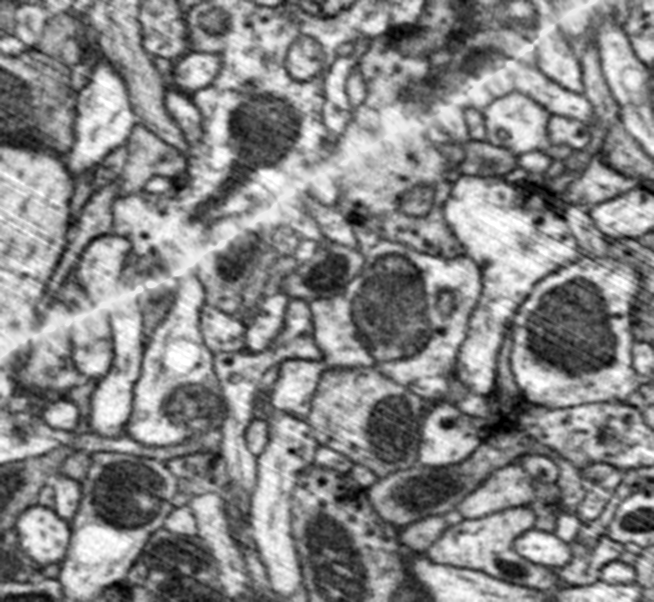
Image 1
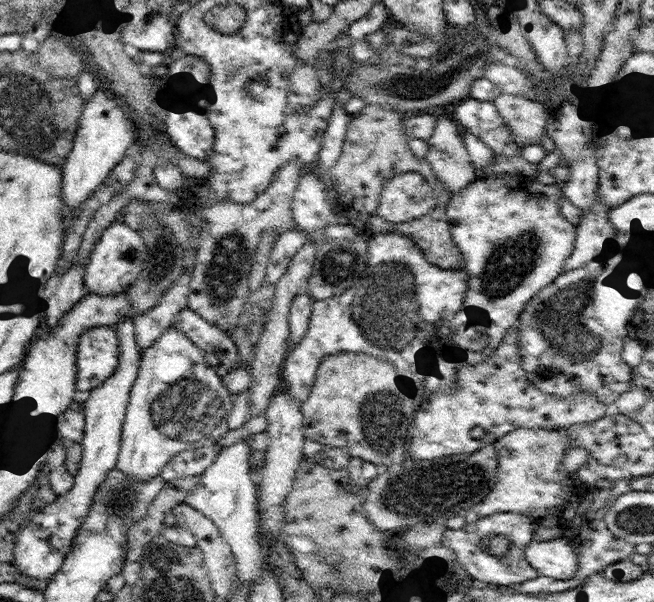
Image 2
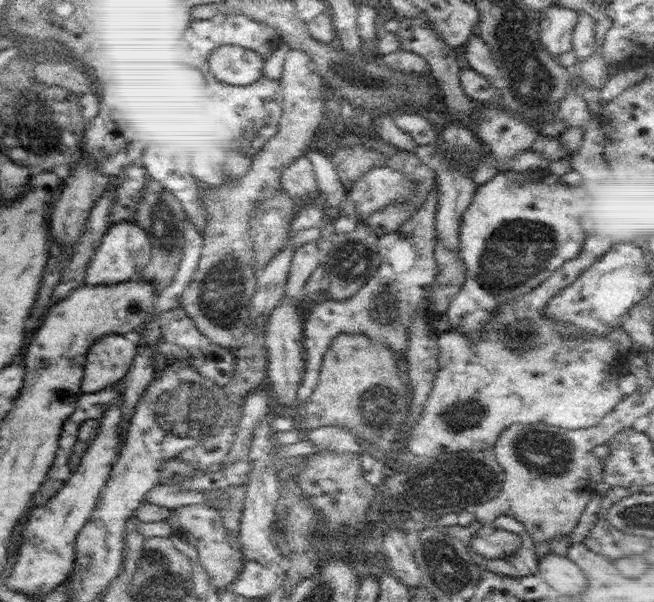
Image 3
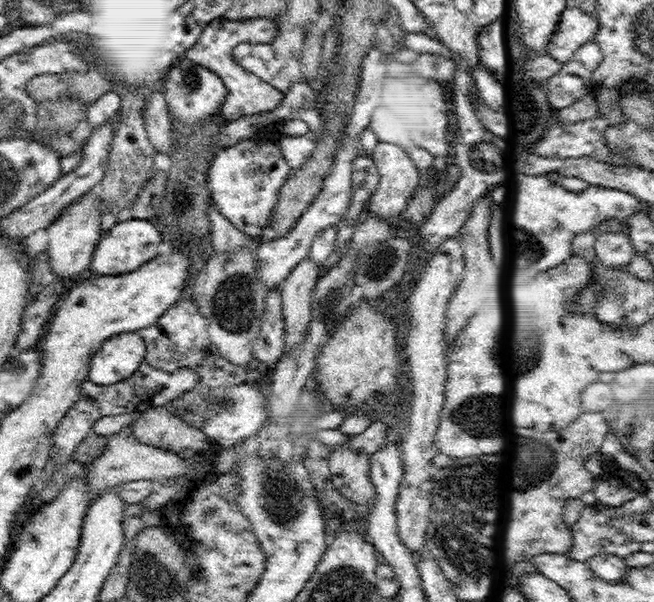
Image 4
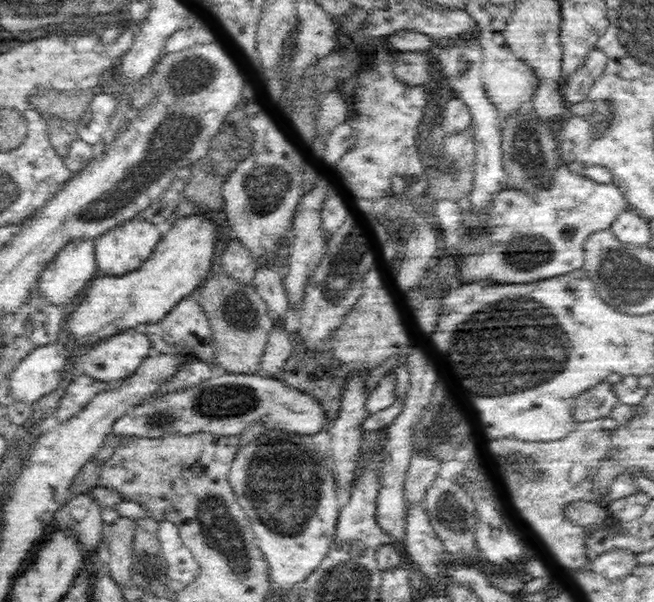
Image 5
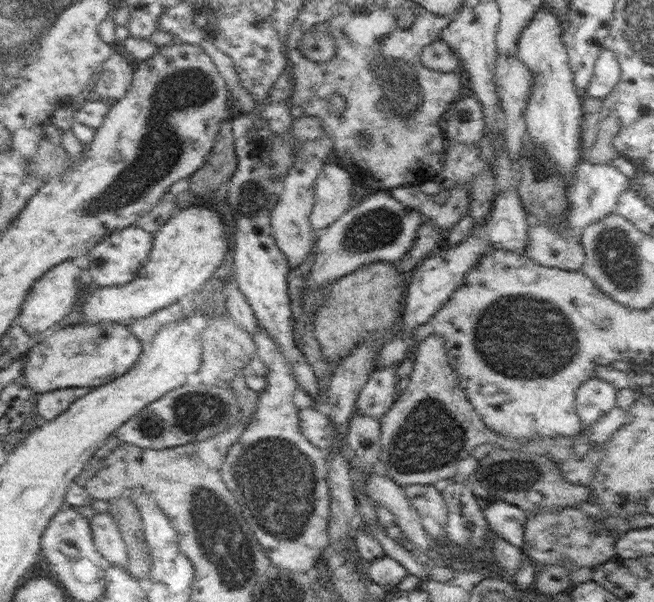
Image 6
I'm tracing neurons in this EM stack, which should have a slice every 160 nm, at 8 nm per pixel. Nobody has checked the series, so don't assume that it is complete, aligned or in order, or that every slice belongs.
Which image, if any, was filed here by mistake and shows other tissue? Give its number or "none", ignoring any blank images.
none

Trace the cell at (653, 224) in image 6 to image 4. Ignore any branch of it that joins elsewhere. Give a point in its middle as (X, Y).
(615, 249)

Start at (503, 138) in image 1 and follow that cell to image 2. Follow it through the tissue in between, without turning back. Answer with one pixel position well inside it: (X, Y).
(528, 121)

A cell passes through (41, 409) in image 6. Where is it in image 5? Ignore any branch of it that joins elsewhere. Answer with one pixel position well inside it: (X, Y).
(83, 388)

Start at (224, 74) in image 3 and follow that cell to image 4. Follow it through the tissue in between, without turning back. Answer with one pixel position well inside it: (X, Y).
(280, 65)

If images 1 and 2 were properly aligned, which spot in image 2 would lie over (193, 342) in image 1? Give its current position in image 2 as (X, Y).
(187, 346)

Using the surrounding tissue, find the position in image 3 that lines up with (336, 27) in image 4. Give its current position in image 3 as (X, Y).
(317, 27)

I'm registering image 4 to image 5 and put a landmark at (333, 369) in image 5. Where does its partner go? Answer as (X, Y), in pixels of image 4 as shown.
(322, 380)

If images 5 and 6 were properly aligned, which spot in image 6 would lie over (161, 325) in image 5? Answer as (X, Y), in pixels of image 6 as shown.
(151, 332)

